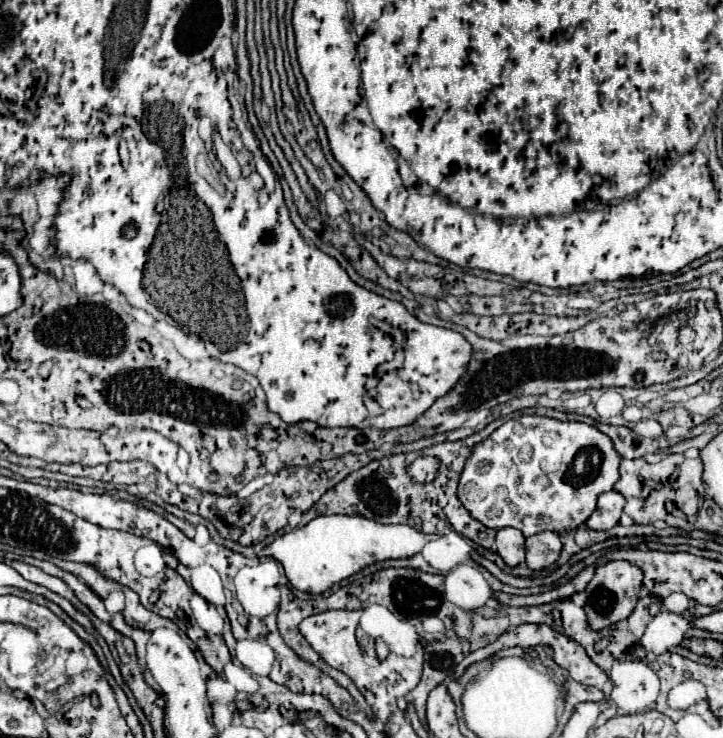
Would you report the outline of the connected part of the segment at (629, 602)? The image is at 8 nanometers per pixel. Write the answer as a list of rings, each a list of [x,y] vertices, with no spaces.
[[[611,560],[611,562],[599,566],[593,580],[585,588],[585,594],[587,594],[585,612],[587,612],[591,628],[601,630],[619,620],[625,620],[633,612],[633,608],[639,600],[637,594],[639,594],[641,586],[643,586],[643,572],[637,564],[631,564],[627,560]]]

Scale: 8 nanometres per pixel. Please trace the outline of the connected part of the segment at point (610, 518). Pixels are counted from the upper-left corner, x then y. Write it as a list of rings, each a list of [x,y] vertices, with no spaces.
[[[617,490],[603,492],[599,496],[595,512],[587,520],[587,526],[591,530],[609,530],[609,528],[613,528],[623,514],[623,506],[625,506],[625,498]]]

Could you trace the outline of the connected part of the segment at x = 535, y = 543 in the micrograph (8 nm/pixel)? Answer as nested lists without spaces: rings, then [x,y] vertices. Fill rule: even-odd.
[[[539,532],[527,538],[525,548],[527,548],[527,560],[525,564],[531,570],[541,570],[551,566],[559,554],[561,554],[561,536],[557,532]]]

